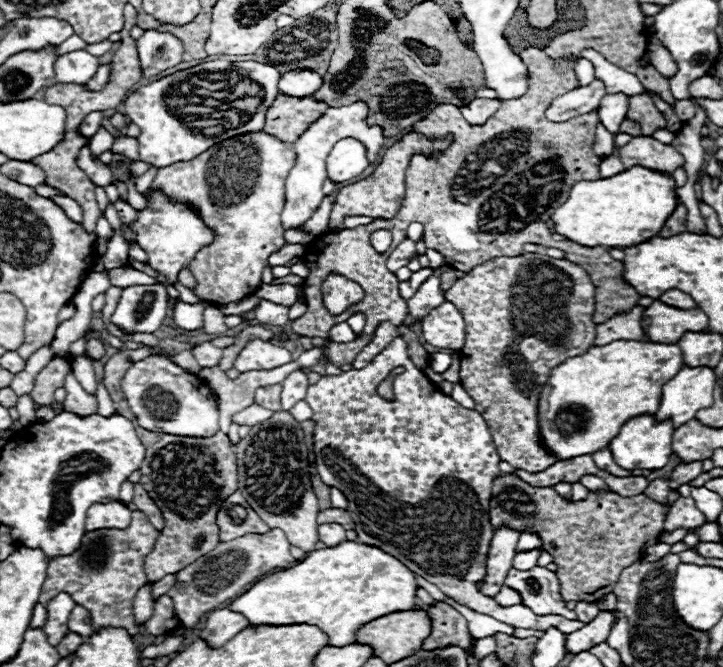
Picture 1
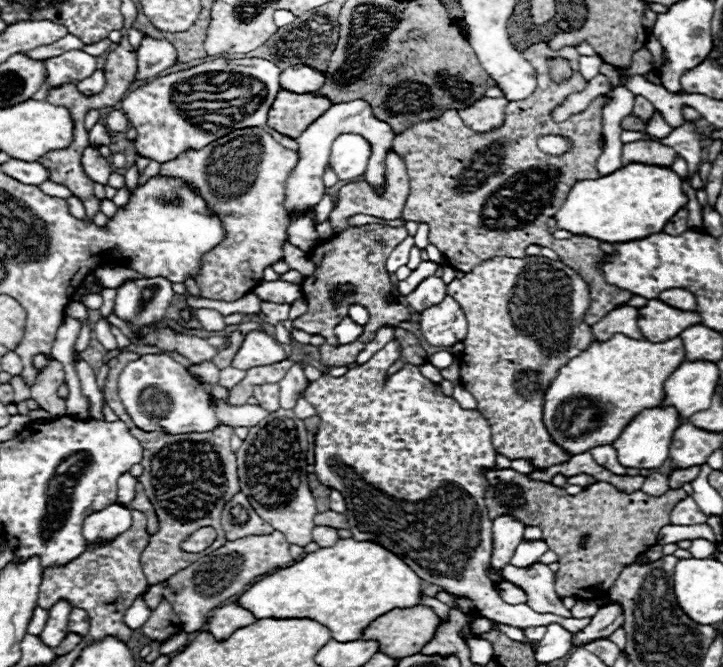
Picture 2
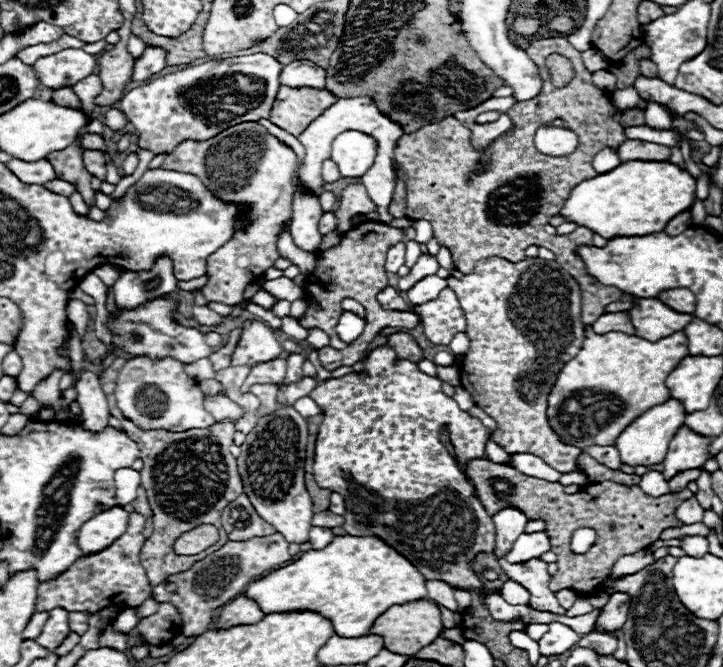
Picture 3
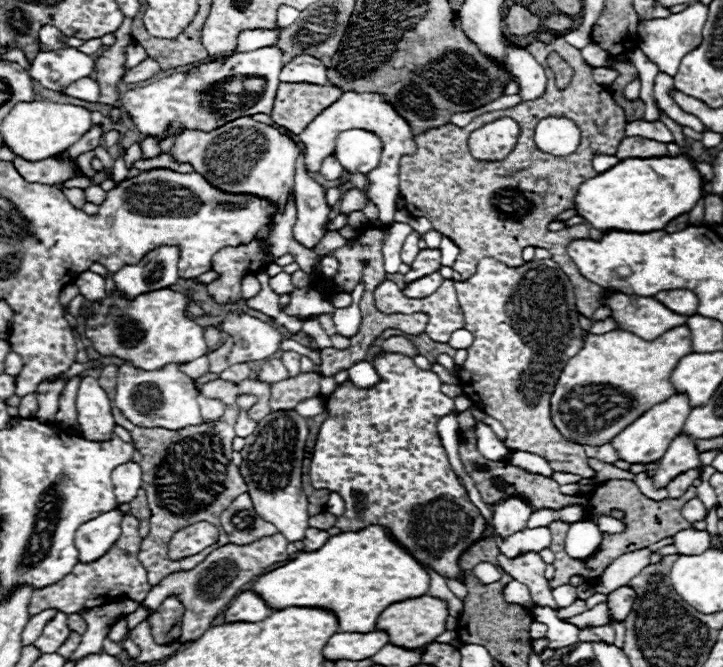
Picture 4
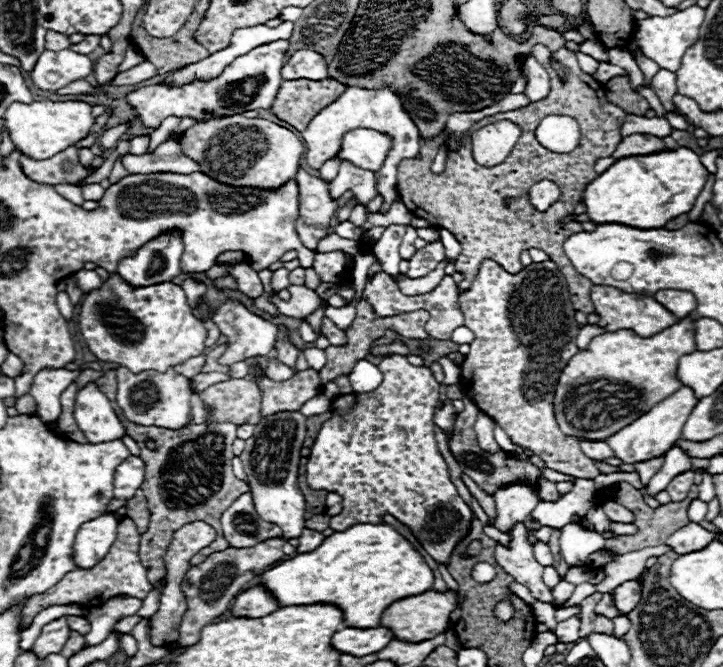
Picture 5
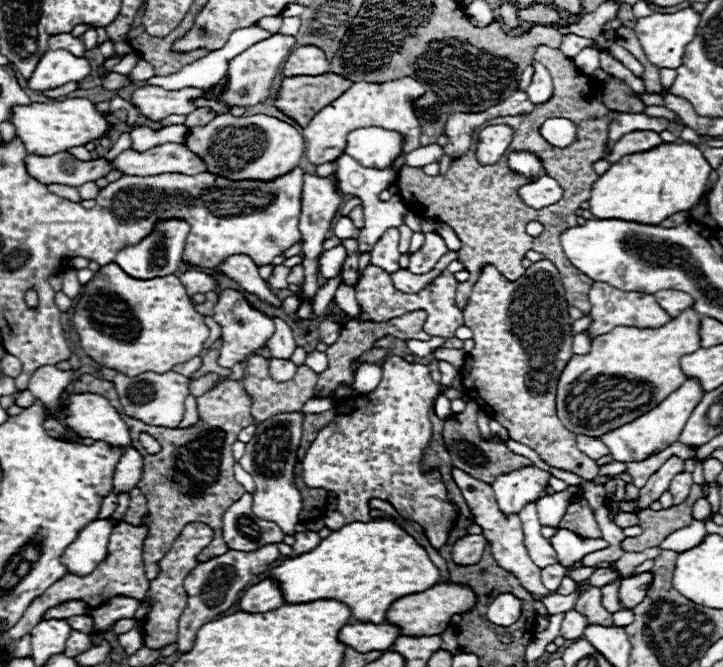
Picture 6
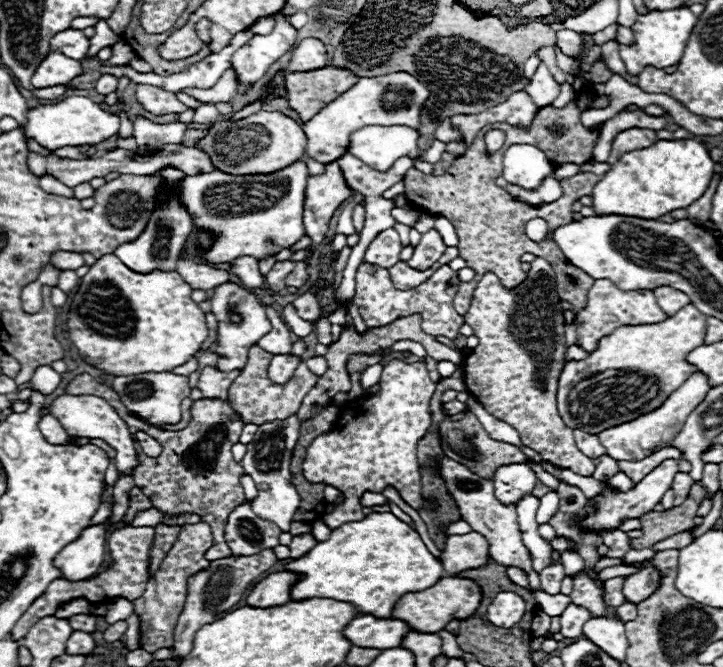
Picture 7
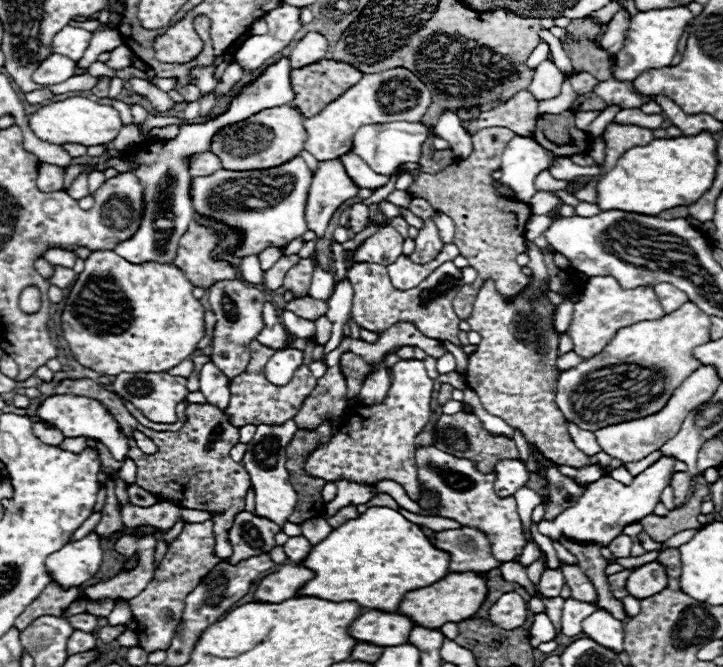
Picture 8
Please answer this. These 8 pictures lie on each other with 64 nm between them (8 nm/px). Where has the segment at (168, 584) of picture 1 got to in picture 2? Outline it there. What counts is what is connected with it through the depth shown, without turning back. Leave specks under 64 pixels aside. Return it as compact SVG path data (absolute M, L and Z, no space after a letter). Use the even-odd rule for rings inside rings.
M166 582L164 584L158 584L158 586L150 586L148 588L148 592L146 592L146 606L150 608L150 610L156 610L158 608L158 604L160 604L160 600L162 600L162 596L160 596L160 590L166 586Z

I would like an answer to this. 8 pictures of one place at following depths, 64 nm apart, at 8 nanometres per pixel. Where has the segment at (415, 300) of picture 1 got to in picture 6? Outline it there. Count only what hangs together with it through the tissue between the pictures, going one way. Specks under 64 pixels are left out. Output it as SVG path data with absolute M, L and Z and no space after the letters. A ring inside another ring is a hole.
M448 250L440 260L438 260L438 264L430 270L430 272L426 272L426 274L412 274L412 272L408 272L406 268L398 268L396 272L392 272L392 282L394 282L394 286L398 288L398 290L402 290L402 292L418 292L420 288L424 288L426 284L430 284L452 260L456 260L458 258L458 252L454 252L454 250Z

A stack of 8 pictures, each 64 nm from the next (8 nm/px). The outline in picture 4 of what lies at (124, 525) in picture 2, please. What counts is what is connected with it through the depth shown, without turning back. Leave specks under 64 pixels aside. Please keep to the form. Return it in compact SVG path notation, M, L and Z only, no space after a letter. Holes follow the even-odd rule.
M118 508L100 514L94 520L88 520L76 530L76 548L78 548L78 562L88 564L98 560L112 548L112 544L120 536L120 522L124 512Z

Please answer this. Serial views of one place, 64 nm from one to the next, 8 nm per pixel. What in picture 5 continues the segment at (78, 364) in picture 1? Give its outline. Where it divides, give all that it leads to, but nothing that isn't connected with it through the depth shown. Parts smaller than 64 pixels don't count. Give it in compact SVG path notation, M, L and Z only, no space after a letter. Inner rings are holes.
M92 382L76 394L74 420L90 442L112 442L126 436L126 428L118 420L110 400Z

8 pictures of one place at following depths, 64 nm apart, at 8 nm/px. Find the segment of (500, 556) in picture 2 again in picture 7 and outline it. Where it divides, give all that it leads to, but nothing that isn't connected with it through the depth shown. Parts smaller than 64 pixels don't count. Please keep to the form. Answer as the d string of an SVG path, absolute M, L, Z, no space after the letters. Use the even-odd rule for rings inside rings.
M526 464L500 466L494 474L494 494L504 504L516 504L524 494L532 492L534 484L536 476Z

